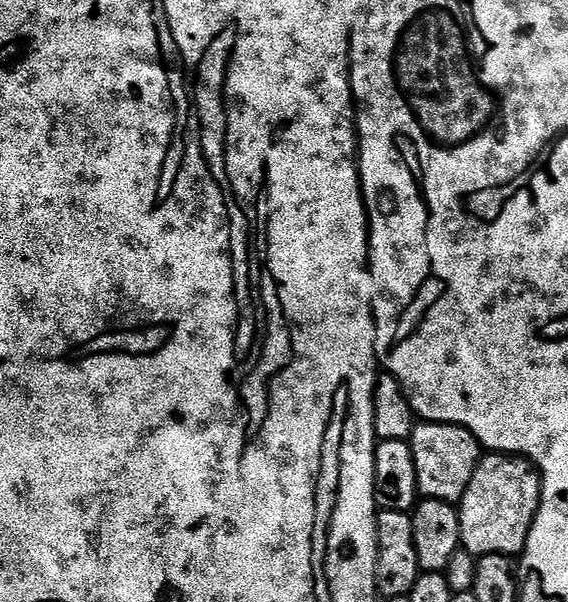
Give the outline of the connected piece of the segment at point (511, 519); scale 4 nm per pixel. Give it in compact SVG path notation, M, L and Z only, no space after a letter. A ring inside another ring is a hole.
M486 452L475 467L475 475L471 475L471 483L467 483L467 491L457 509L461 528L461 548L475 558L496 553L504 557L516 558L525 551L525 544L540 506L541 475L537 472L537 466L525 457L511 453Z

